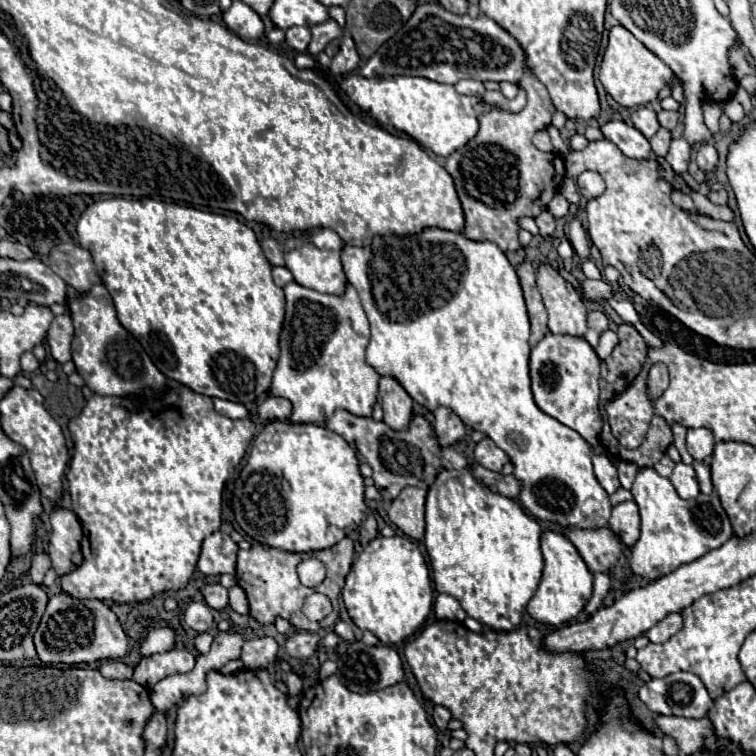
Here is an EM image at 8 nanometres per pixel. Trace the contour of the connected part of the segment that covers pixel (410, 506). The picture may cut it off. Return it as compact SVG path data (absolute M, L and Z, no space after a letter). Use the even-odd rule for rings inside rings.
M407 486L401 494L393 500L389 508L389 520L407 536L421 540L425 534L425 494L427 490Z

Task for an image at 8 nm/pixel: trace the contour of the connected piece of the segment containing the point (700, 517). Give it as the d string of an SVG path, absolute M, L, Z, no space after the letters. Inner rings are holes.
M641 468L637 472L631 494L641 514L641 538L635 546L631 546L631 570L635 576L649 580L665 576L671 570L677 570L679 566L723 546L733 536L729 518L721 508L717 494L683 500L669 478L659 476L655 468Z

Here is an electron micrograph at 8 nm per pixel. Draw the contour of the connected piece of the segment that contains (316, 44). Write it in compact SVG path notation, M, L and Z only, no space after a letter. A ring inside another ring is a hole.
M329 18L323 24L311 26L311 34L313 34L313 38L311 38L311 44L309 44L307 50L309 50L311 56L317 56L327 46L327 42L341 36L341 28L333 18Z

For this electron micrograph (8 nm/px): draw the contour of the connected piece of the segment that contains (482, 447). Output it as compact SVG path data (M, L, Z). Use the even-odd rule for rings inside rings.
M483 438L475 446L475 460L477 460L477 464L481 464L493 472L501 472L503 464L509 462L509 456L491 438Z

